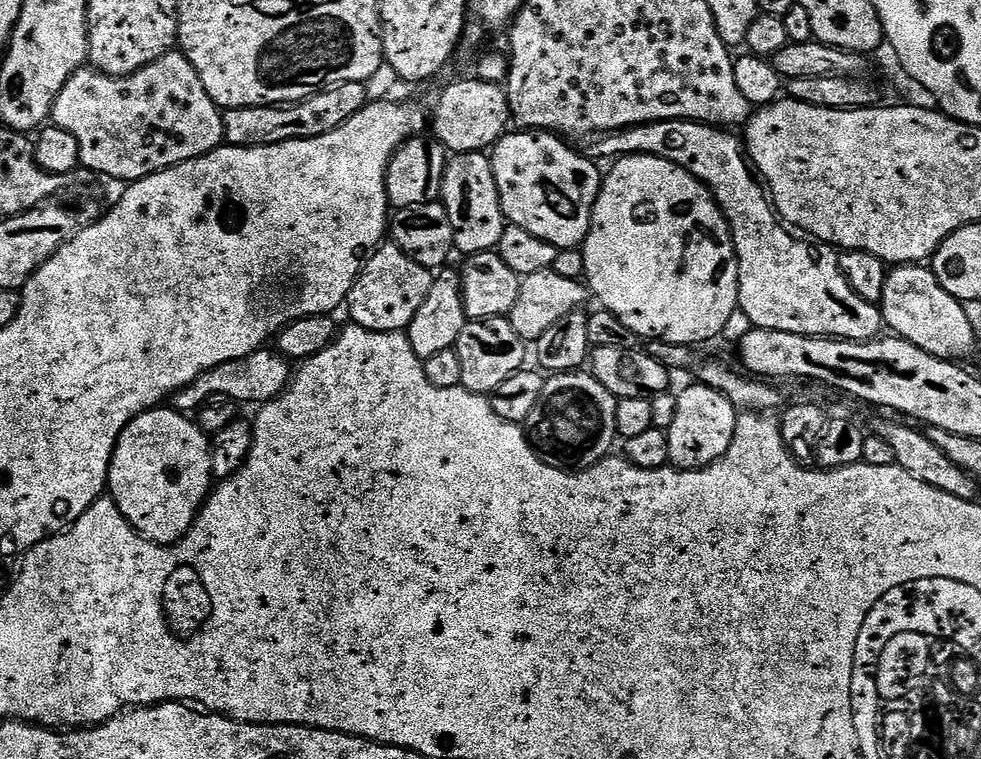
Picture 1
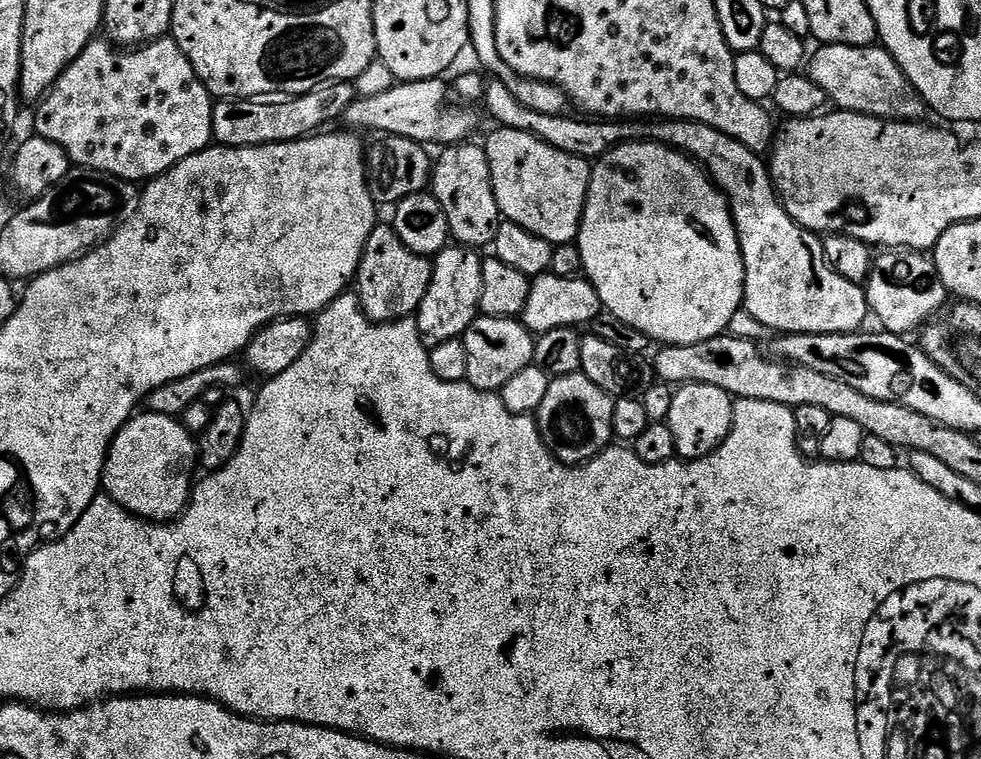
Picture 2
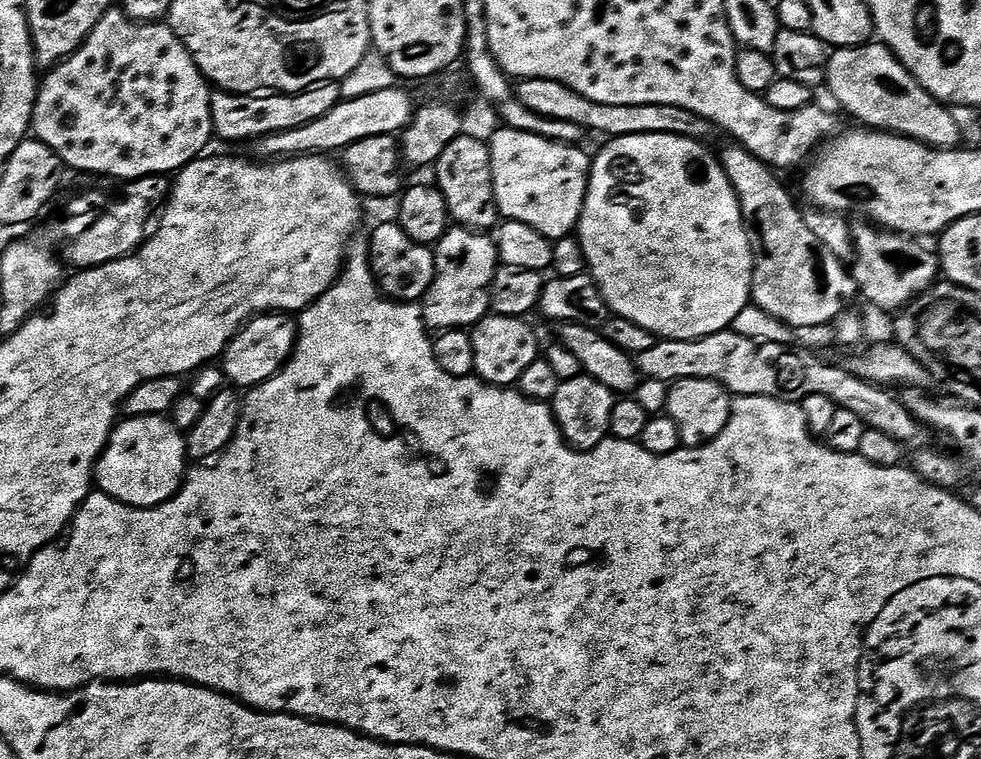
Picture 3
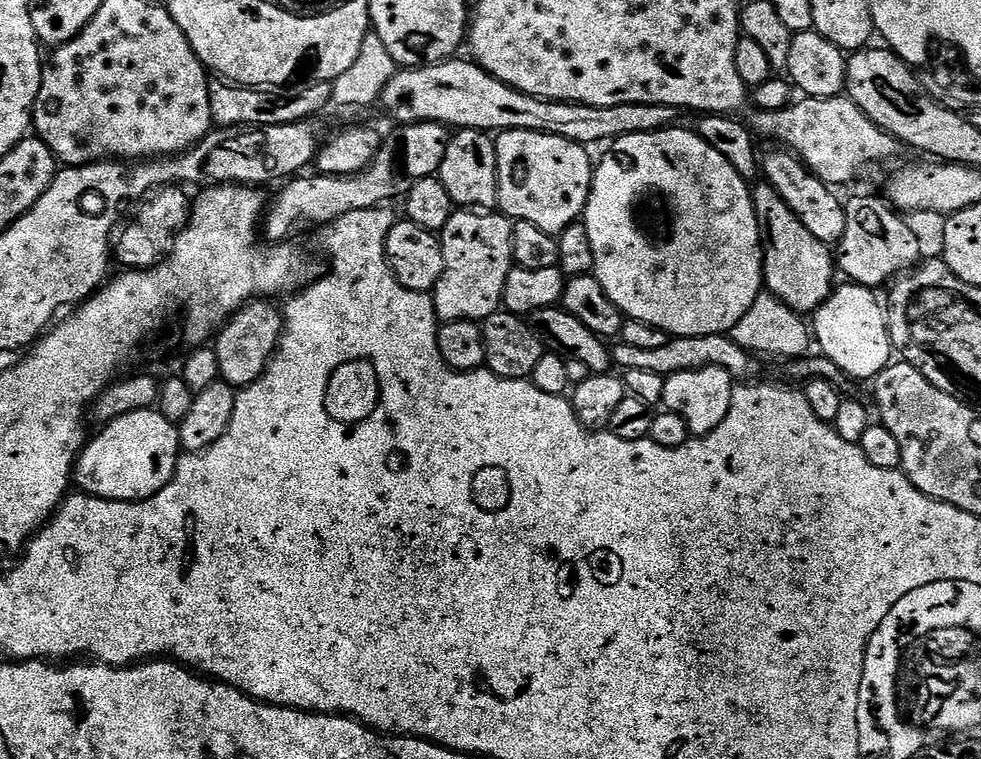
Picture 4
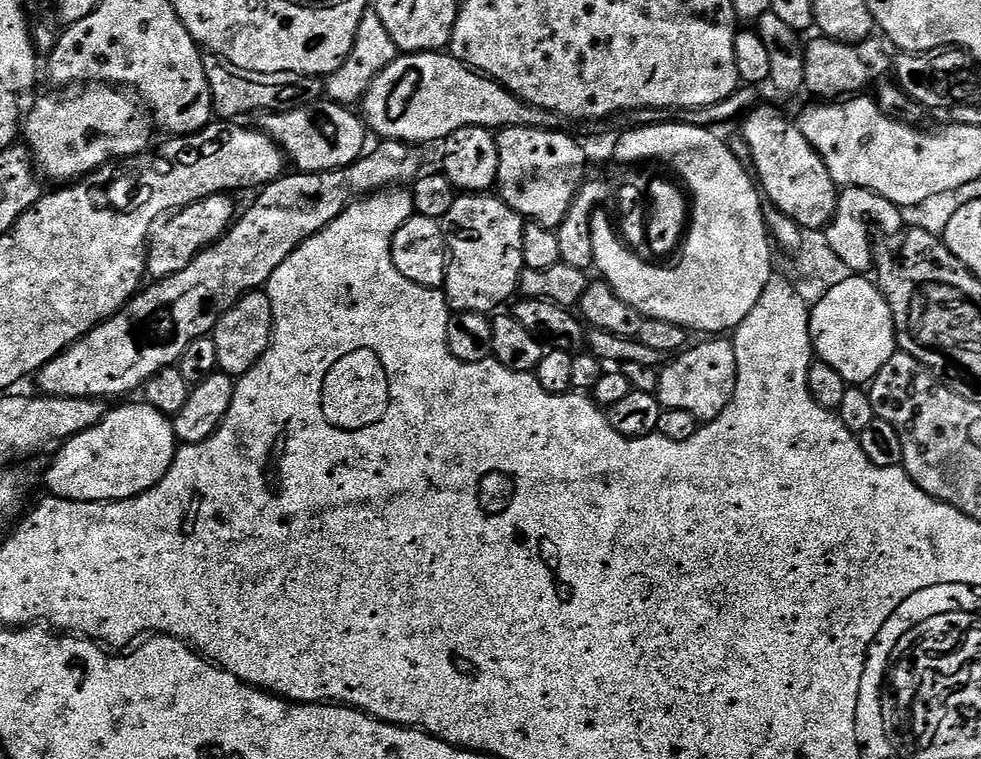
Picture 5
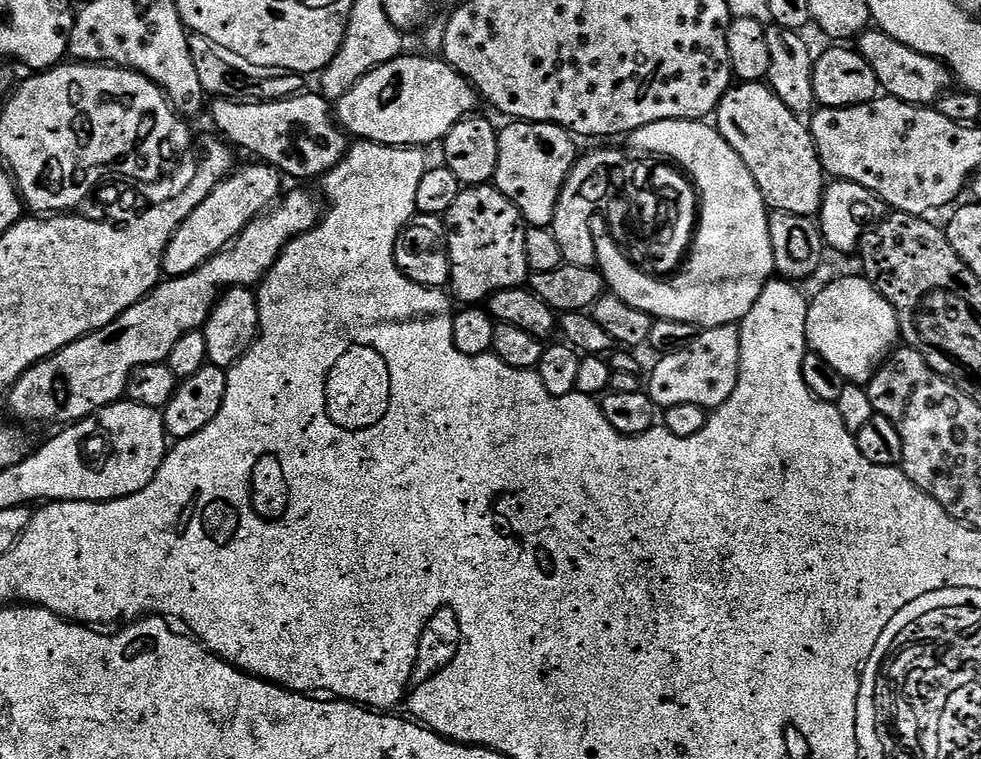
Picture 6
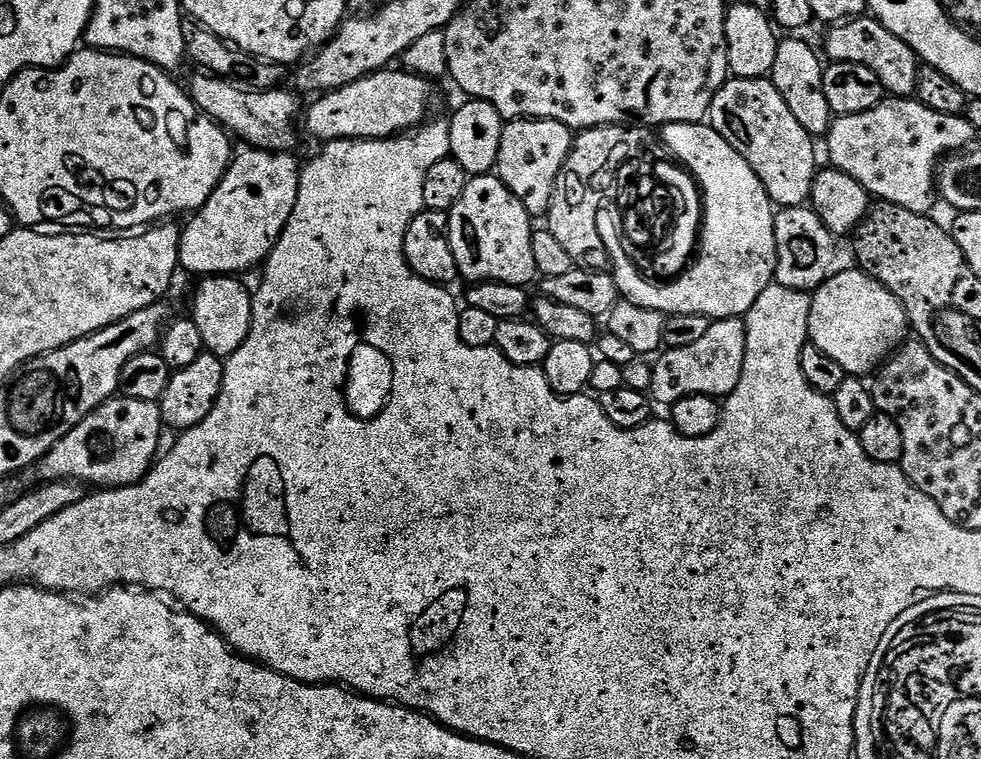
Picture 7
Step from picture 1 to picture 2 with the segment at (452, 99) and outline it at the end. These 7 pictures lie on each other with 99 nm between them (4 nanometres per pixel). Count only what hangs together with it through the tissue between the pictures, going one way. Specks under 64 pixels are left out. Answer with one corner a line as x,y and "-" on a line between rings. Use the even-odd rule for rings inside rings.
443,79
405,80
396,82
384,94
357,98
342,117
343,123
357,133
380,132
384,136
401,136
417,140
419,144
451,146
469,139
476,128
476,116
471,107
450,102
450,88

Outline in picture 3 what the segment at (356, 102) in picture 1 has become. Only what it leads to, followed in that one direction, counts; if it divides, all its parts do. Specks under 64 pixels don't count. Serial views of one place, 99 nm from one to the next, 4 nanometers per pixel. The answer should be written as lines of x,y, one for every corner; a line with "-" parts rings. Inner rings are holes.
336,82
315,84
301,92
265,92
245,94
243,92
213,91
212,131
224,140
259,140
261,136
278,134
286,130
298,130
310,122
318,122
322,114
330,114
341,102
341,85

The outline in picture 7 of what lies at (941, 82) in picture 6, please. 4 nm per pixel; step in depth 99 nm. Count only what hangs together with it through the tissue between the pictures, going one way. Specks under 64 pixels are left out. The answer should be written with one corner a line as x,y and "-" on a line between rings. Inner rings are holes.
853,18
835,25
828,36
823,51
828,51
829,61
841,64
854,62
874,70
882,82
885,93
892,98
912,98
916,95
916,83
920,77
921,61
916,51
902,38
898,38
875,18

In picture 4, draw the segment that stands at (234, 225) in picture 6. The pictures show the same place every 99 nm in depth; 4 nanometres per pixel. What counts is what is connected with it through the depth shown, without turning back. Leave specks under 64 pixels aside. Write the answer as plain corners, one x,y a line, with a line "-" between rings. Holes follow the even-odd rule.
161,186
147,197
146,202
141,203
135,209
136,221
128,224
124,228
124,233
120,236
120,245
115,245
114,256
120,259
120,268
124,270
139,270
141,268
154,268
165,256
172,250
172,242
176,238
177,232
185,227
188,222
188,213
190,211
190,196
184,192
185,189
180,186

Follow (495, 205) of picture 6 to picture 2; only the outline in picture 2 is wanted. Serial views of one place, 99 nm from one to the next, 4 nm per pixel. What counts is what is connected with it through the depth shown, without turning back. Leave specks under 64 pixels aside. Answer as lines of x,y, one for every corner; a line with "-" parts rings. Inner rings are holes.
449,246
435,256
430,290
426,290
426,298
422,298
420,309
414,317
422,342
429,350
441,342
461,339
477,316
481,315
483,265
481,253
467,246

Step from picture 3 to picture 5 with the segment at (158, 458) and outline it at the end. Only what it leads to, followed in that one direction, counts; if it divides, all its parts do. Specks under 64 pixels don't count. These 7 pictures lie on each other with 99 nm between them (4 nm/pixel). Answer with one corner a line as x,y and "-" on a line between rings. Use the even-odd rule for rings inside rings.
137,402
128,404
125,408
113,407
90,430
82,430
82,434
71,436
59,445
56,457
48,468
48,489
54,496
60,496
63,500
77,500
78,502
94,502
95,504
107,504
110,500
129,500
135,496
141,496
146,490
150,490
170,470
170,466
176,457
178,441
172,422
169,417
154,410
149,404

